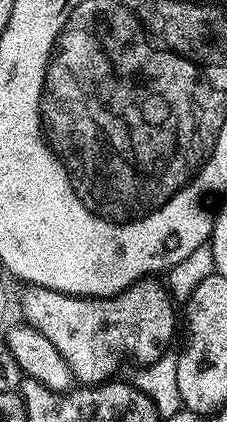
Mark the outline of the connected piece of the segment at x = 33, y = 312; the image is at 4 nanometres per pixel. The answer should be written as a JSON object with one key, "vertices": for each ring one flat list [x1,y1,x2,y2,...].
{"vertices":[[144,278,131,284,115,296,66,296,64,292,50,292,47,288,24,287,22,319,36,328,69,362,76,381,83,386,94,386,112,379,123,355,132,356,137,363,149,366,164,355,175,336,175,307,171,294,158,279]]}

